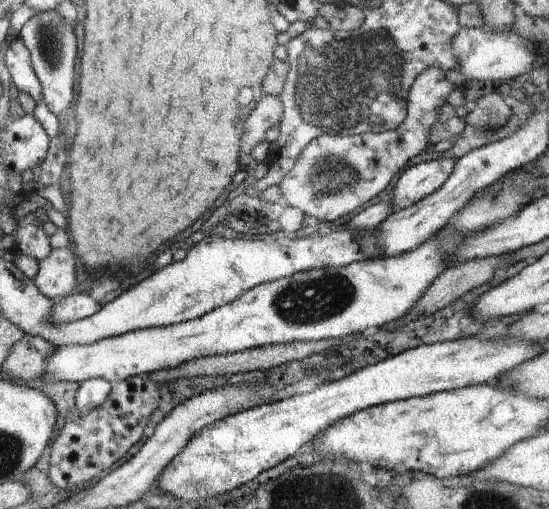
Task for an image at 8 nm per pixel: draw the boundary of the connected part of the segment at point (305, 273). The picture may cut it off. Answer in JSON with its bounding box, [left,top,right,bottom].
[43,173,531,384]

